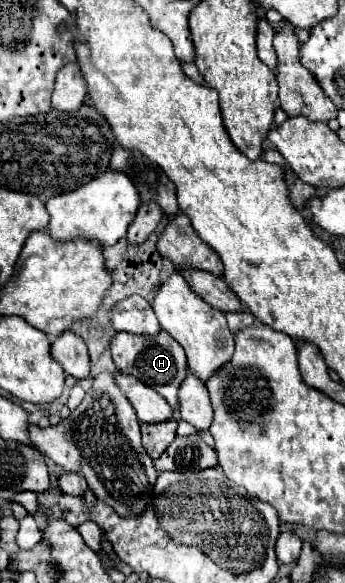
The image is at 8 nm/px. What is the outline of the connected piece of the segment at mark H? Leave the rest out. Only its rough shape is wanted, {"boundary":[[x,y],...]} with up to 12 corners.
{"boundary":[[118,332],[118,370],[152,386],[178,408],[188,376],[184,348],[168,332]]}

